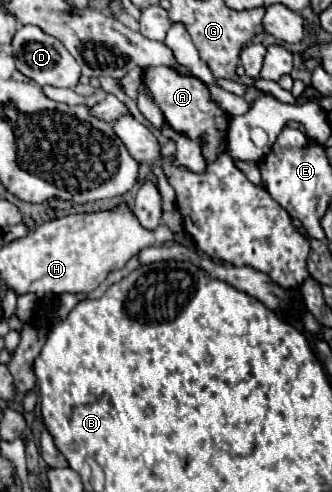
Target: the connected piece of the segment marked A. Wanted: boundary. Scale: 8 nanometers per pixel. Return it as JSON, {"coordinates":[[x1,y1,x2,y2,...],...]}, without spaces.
{"coordinates":[[160,67,160,69,146,69,144,71,144,83,150,91,150,95,156,99,160,105,166,121,180,133,192,137,192,139,202,139,202,155,206,161,214,161,220,153,224,153,224,137,228,131,228,115,210,99,208,87,188,75,178,75,174,69]]}

